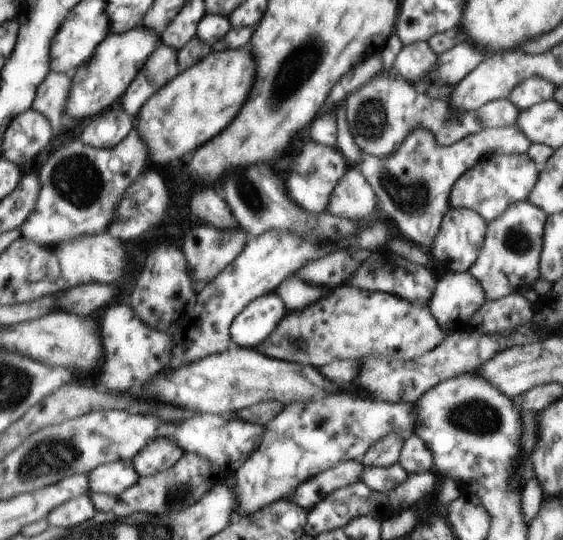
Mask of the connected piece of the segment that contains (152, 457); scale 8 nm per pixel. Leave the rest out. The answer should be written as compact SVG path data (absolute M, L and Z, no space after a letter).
M154 440L133 459L140 477L157 475L172 468L182 458L182 448L172 440Z

